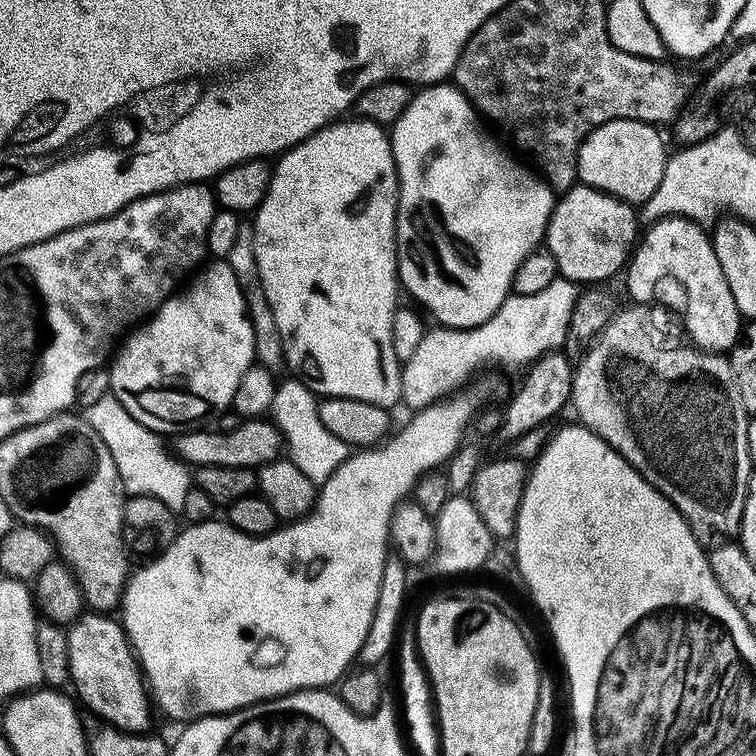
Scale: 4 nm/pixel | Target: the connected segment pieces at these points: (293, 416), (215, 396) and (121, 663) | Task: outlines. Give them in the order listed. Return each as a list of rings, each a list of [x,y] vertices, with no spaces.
[[[291,379],[277,387],[272,399],[270,419],[284,437],[287,459],[292,460],[294,466],[298,466],[298,470],[302,470],[302,474],[306,474],[312,484],[319,486],[325,484],[330,474],[334,474],[334,470],[338,470],[338,466],[348,460],[350,445],[334,438],[334,434],[322,426],[318,400],[311,387],[303,379]]]
[[[212,262],[208,269],[189,286],[188,289],[177,291],[175,294],[169,295],[168,299],[156,309],[151,318],[145,319],[144,324],[137,332],[132,332],[128,336],[128,341],[120,348],[120,353],[116,356],[116,361],[110,364],[110,375],[112,377],[111,395],[118,398],[118,402],[122,402],[122,406],[130,415],[138,422],[142,422],[142,426],[153,430],[161,430],[167,424],[184,424],[180,426],[188,426],[191,420],[200,420],[207,414],[211,408],[228,408],[233,398],[236,396],[238,386],[242,382],[242,378],[248,373],[249,368],[253,367],[256,360],[256,339],[254,338],[254,330],[252,322],[248,315],[248,302],[246,292],[240,289],[240,280],[236,277],[234,269],[228,265],[228,262]]]
[[[88,610],[67,629],[72,675],[70,684],[76,687],[78,700],[80,695],[79,703],[84,703],[93,717],[99,717],[124,732],[147,733],[153,727],[154,701],[140,670],[140,661],[128,643],[123,623],[112,618],[111,615]]]

